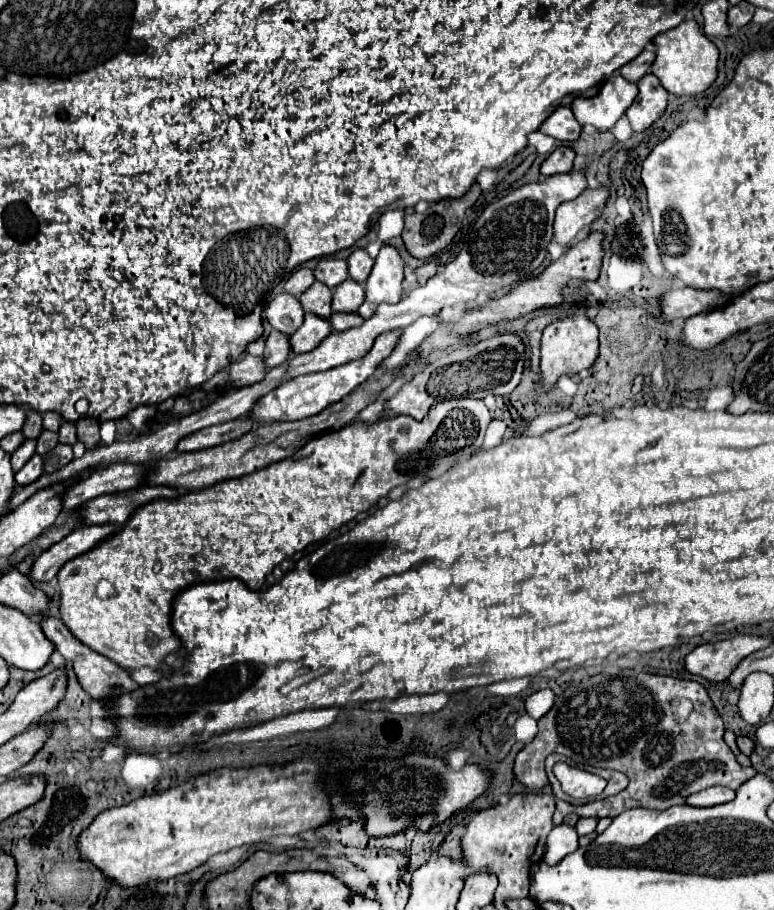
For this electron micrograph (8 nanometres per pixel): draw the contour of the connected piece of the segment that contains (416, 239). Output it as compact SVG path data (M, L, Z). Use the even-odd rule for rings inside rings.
M473 183L471 189L459 199L443 199L443 201L433 203L425 213L407 215L405 229L403 229L403 241L405 241L405 247L409 249L409 253L417 259L427 259L433 253L445 249L451 243L451 239L455 237L455 233L461 229L465 211L479 199L479 195L481 195L481 187L479 187L479 183Z

